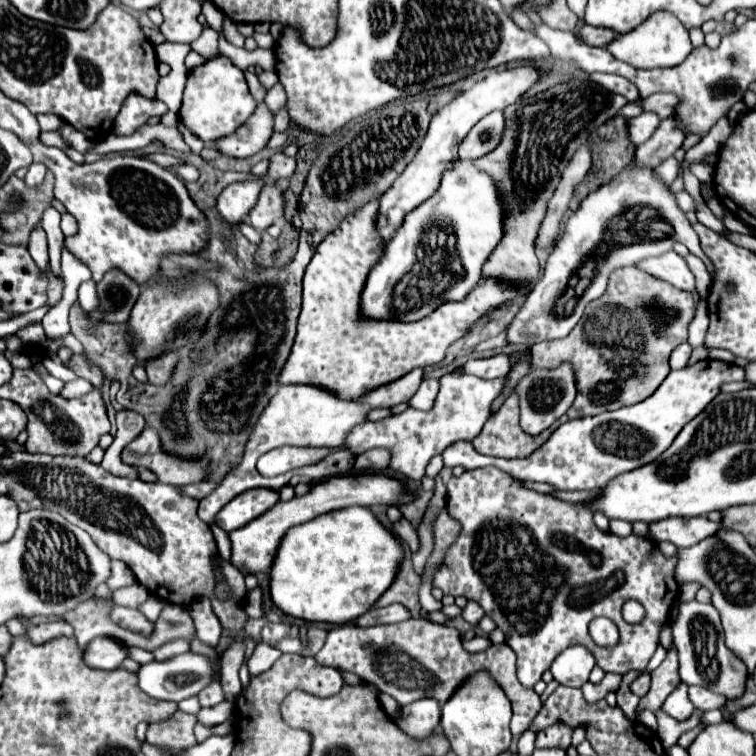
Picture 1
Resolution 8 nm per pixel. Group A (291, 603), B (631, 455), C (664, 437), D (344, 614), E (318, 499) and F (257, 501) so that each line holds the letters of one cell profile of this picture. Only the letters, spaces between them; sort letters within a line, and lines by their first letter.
A D
B C
E
F

